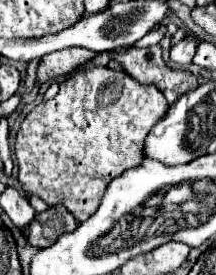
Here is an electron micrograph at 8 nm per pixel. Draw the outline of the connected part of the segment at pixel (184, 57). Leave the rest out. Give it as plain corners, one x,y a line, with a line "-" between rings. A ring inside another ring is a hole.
185,37
183,41
179,41
175,47
171,47
171,61
175,65
189,65
193,61
193,55
195,55
195,47
197,43
191,39
191,37

